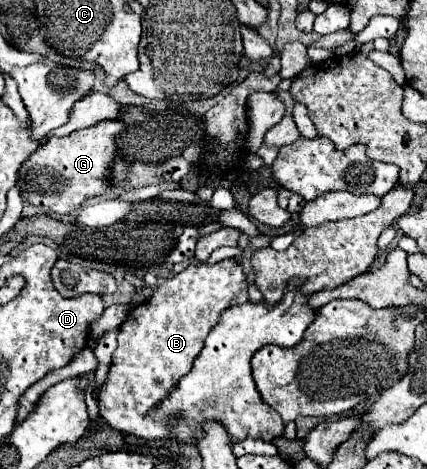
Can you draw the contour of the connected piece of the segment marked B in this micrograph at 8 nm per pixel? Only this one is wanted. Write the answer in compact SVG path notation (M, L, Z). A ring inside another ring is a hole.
M221 260L213 266L187 266L183 272L157 286L153 296L133 308L121 324L107 382L99 394L99 412L107 424L147 440L165 440L169 436L167 424L155 422L147 412L191 370L191 364L203 350L205 336L219 320L219 314L243 302L247 302L247 280L243 268L235 260Z

